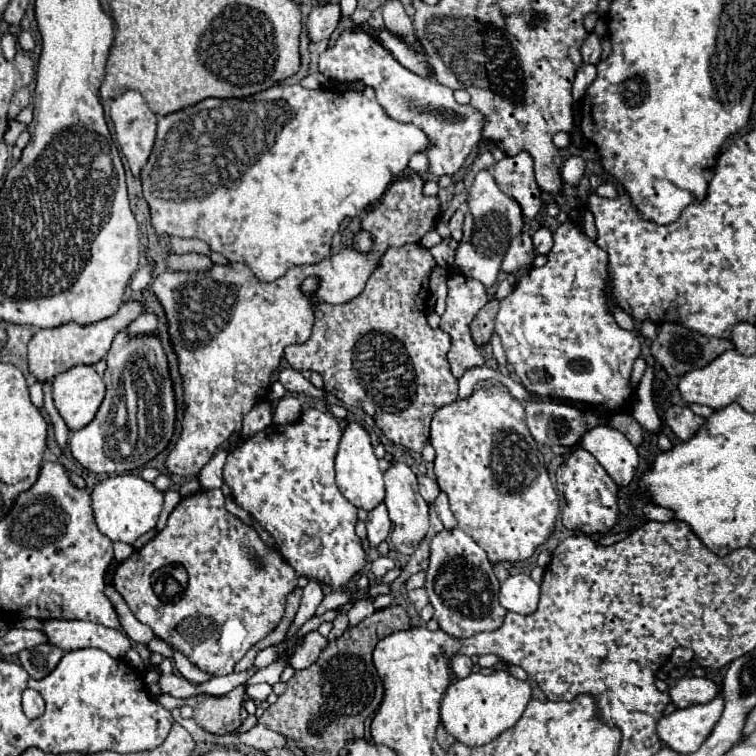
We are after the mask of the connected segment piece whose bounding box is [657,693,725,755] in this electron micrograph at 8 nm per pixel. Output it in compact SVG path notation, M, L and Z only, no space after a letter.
M719 693L709 703L675 709L669 717L661 717L657 723L657 733L673 751L681 755L695 753L717 725L723 709L725 699Z

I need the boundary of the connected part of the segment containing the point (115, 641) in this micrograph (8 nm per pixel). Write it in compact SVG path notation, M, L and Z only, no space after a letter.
M49 619L43 623L43 633L49 643L63 649L75 651L83 647L97 647L109 653L113 659L125 657L131 649L129 639L119 629L101 627L91 621L67 621L67 619Z

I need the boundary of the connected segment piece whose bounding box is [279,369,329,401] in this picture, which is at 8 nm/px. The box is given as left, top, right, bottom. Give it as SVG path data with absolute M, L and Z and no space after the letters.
M283 369L281 373L279 373L279 381L281 381L281 385L287 389L287 391L293 391L293 393L305 393L305 395L309 395L309 397L313 397L313 399L319 399L319 401L327 401L327 391L321 387L315 387L309 379L305 379L299 371L295 371L295 369Z

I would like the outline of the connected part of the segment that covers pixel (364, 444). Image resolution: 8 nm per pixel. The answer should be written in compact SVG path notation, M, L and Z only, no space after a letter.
M349 423L343 431L343 439L335 457L335 471L337 471L337 487L343 493L343 497L353 503L357 509L371 511L377 505L385 501L385 485L383 485L383 473L377 467L377 457L371 447L369 433L357 425Z

